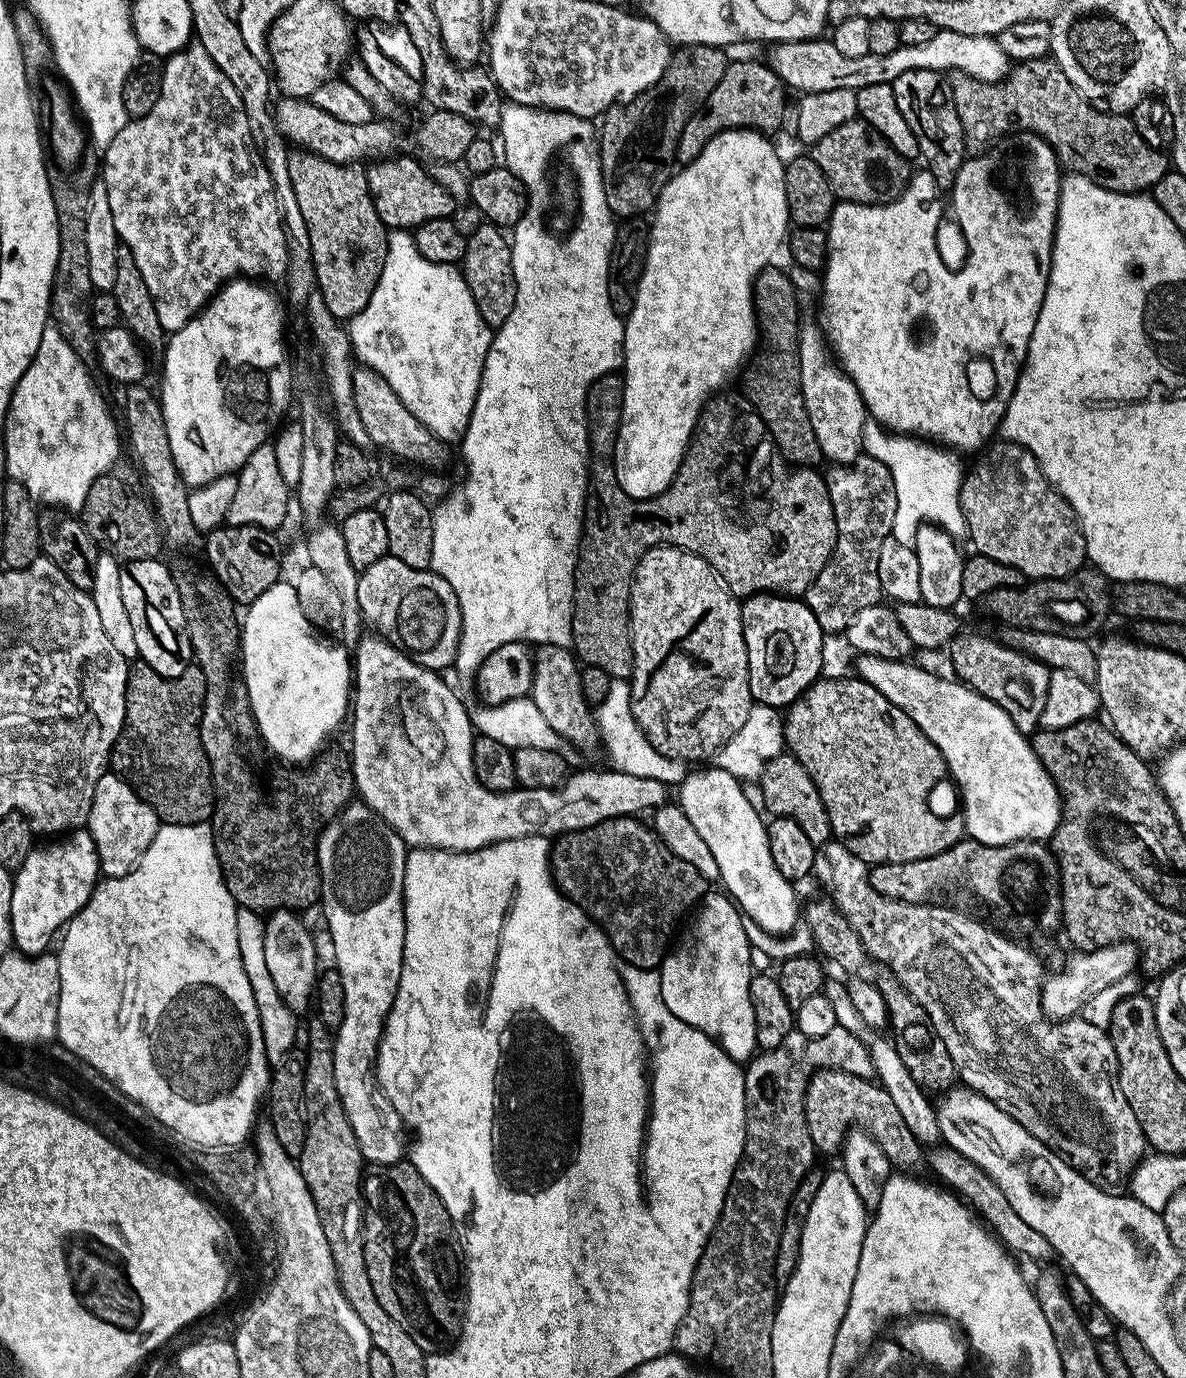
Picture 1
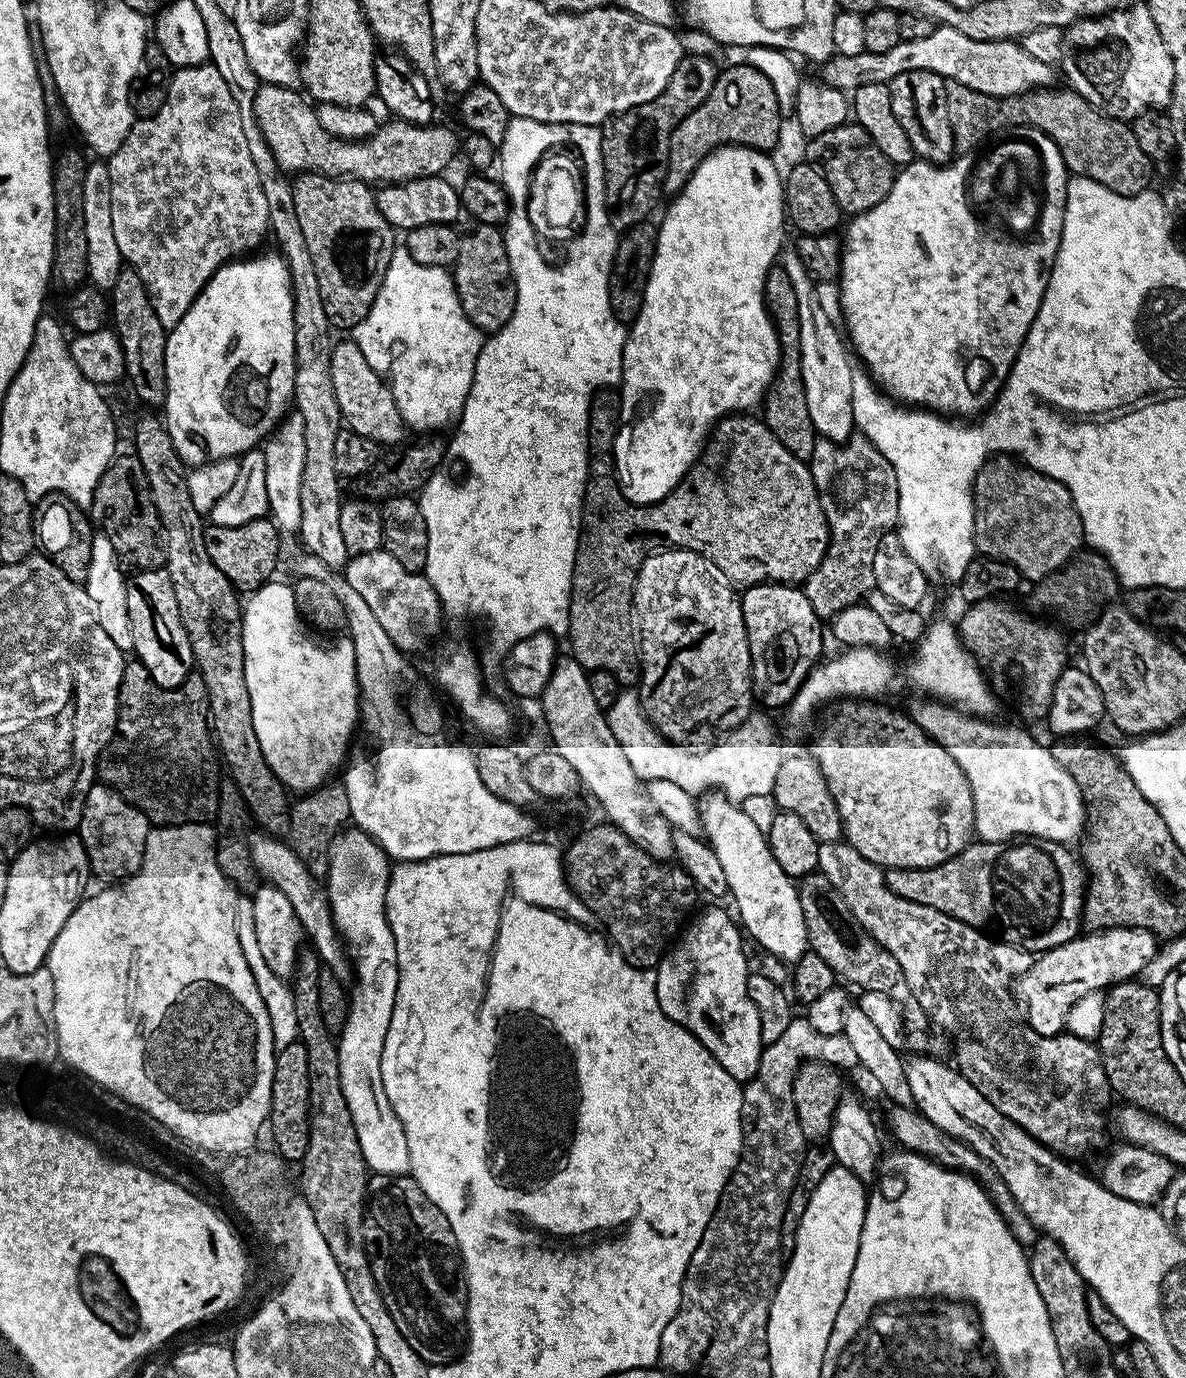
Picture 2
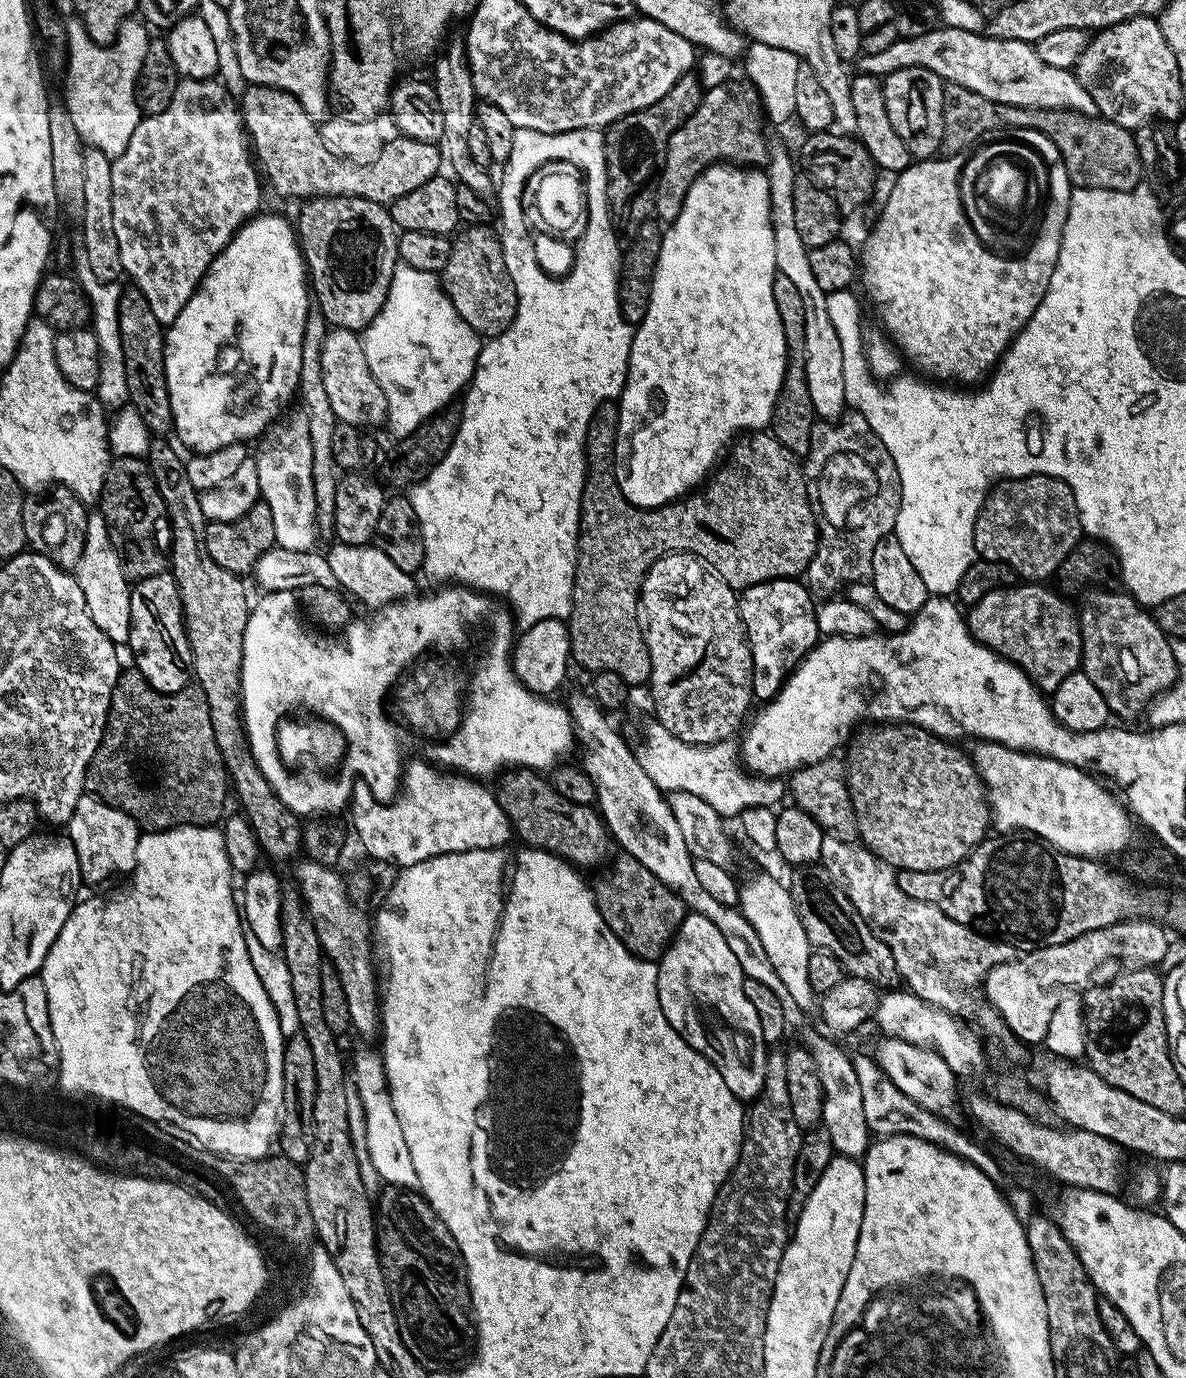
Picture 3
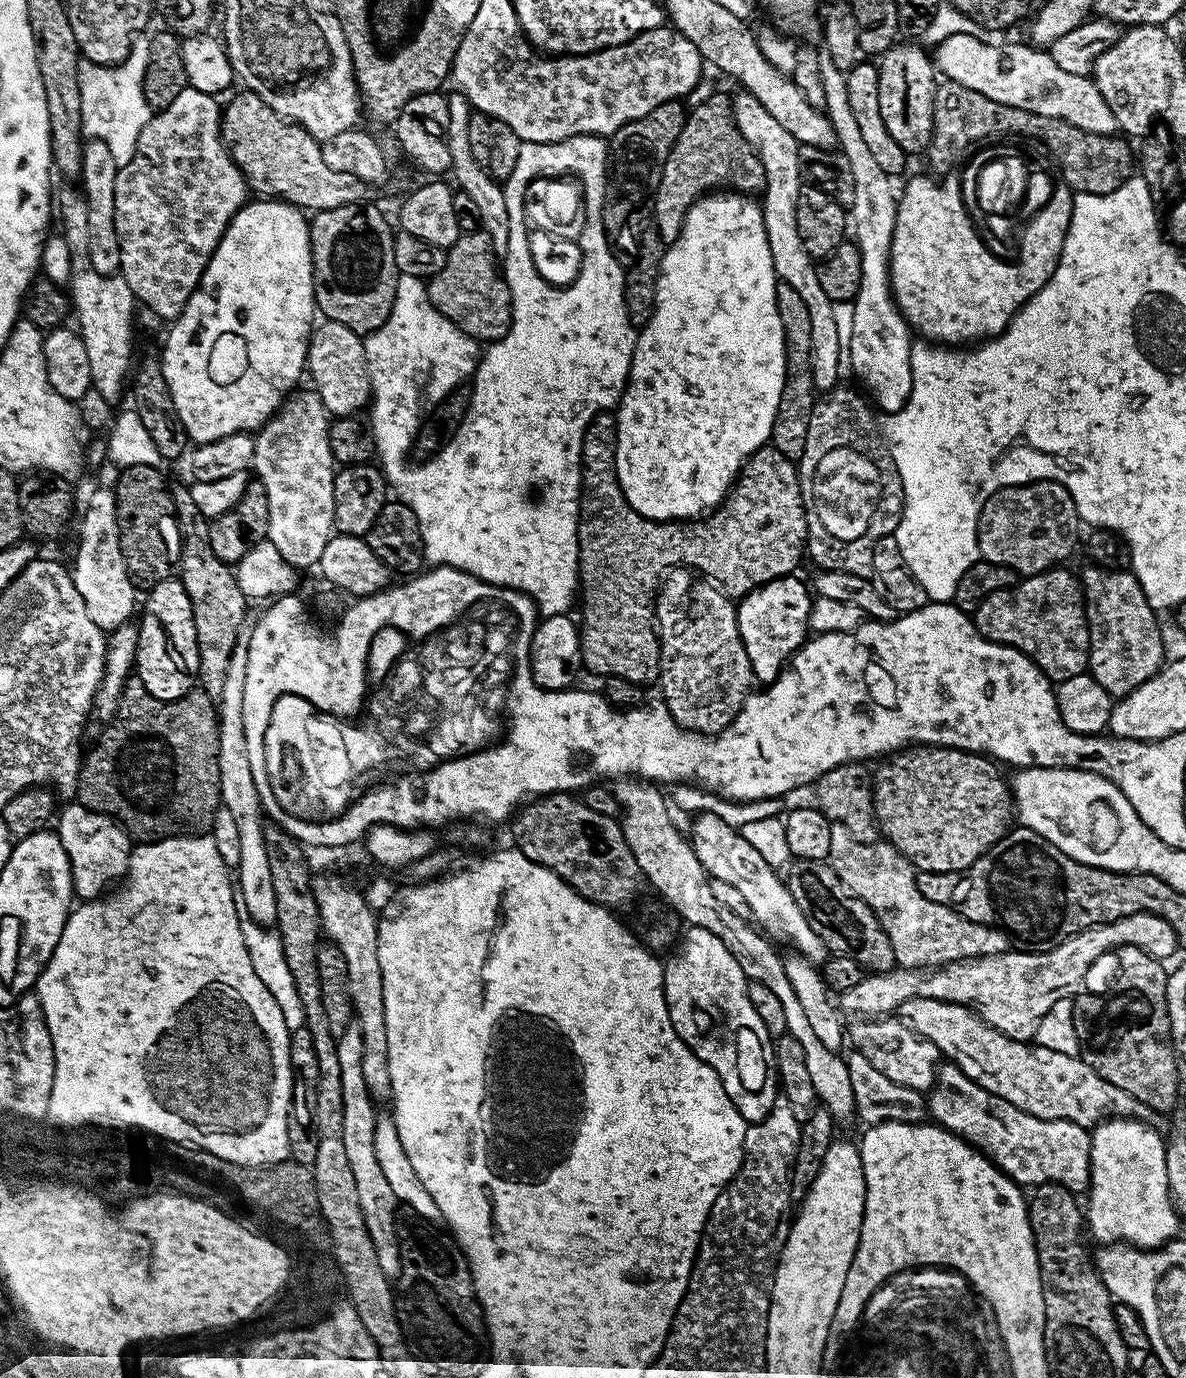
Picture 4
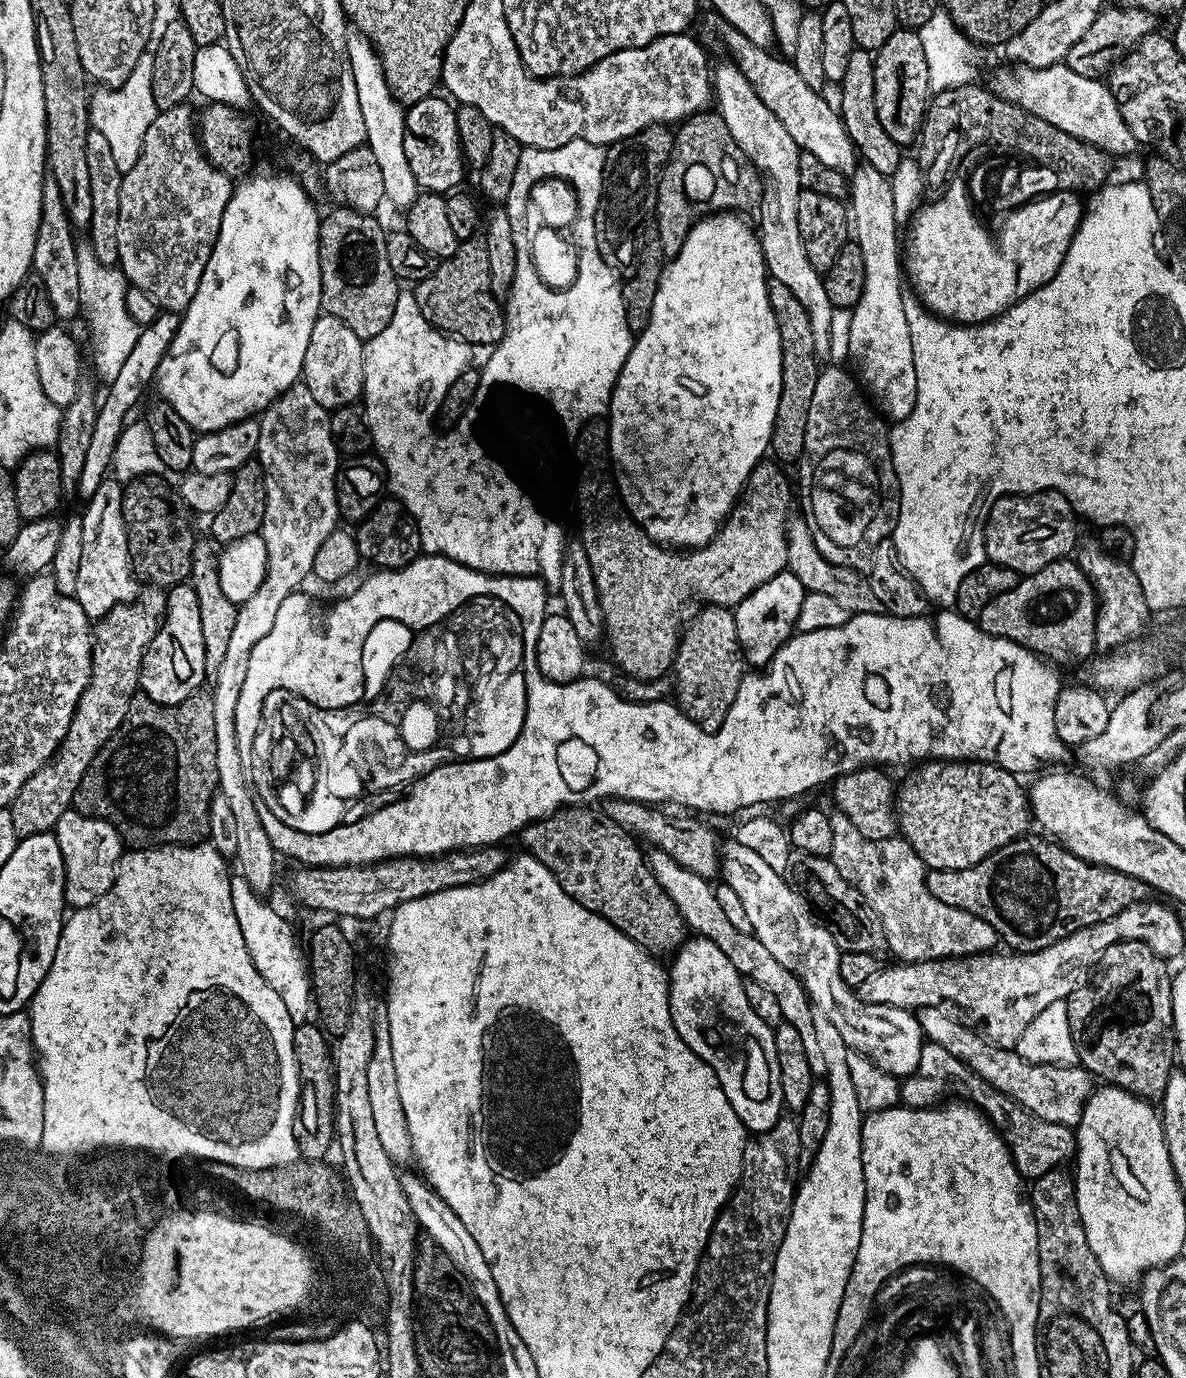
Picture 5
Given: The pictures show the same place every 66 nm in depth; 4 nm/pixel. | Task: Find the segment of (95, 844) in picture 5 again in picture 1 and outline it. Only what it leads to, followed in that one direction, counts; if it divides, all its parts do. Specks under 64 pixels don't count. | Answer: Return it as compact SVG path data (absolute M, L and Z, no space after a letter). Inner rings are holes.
M105 774L98 778L86 827L96 843L101 873L105 877L130 874L130 870L136 867L150 842L154 842L154 834L161 823L156 811L122 777Z

